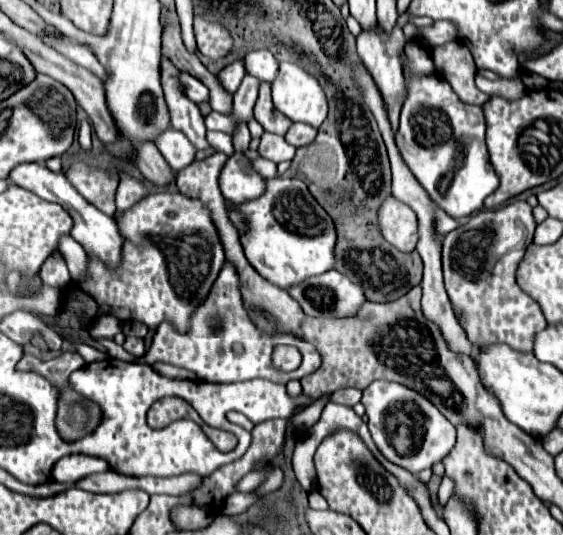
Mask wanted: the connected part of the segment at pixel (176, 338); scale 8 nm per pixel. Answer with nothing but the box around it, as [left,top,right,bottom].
[146,262,322,384]

